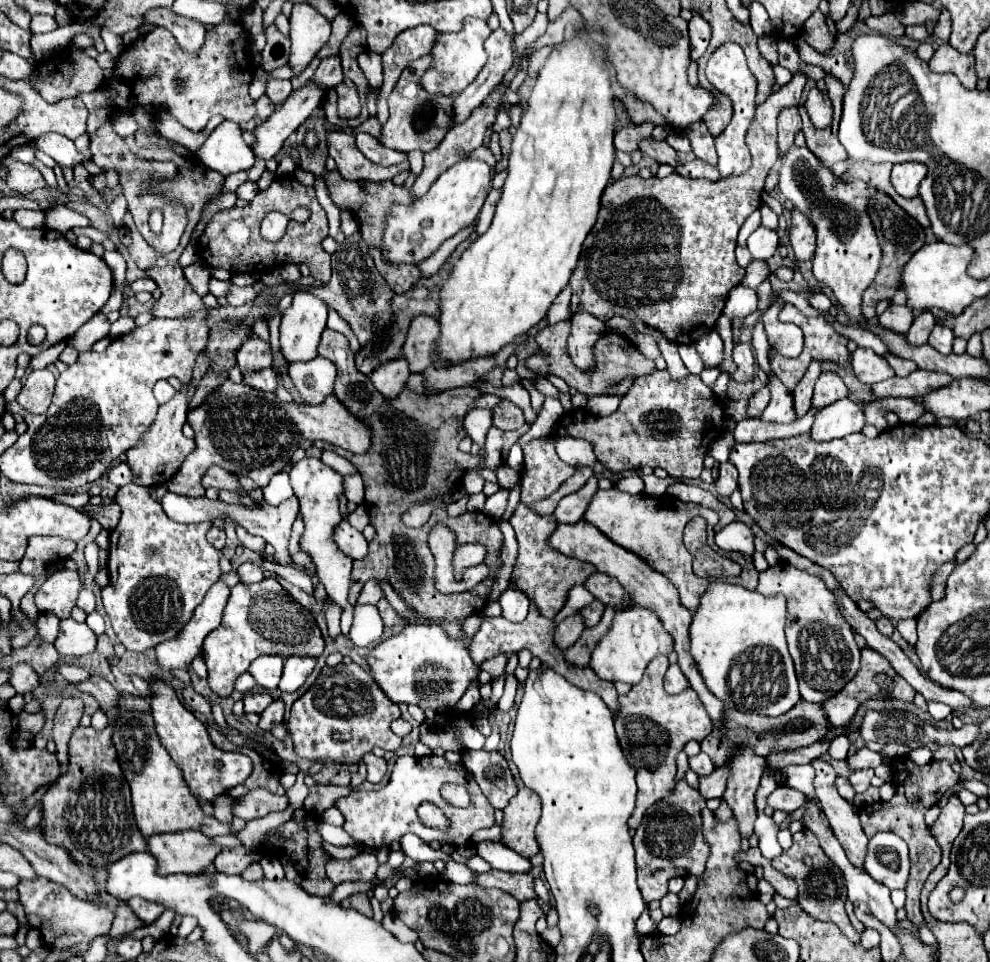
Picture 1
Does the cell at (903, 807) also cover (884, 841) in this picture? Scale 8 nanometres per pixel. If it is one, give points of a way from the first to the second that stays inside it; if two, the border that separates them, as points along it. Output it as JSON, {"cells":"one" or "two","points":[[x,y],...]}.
{"cells":"two","points":[[869,839],[876,836],[879,832],[889,831],[897,834],[907,843],[910,874],[904,890]]}

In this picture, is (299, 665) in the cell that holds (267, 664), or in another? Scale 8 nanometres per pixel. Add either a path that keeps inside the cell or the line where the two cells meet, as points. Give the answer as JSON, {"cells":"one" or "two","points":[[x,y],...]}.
{"cells":"two","points":[[278,688],[279,682],[281,681],[282,671],[285,665],[285,659]]}

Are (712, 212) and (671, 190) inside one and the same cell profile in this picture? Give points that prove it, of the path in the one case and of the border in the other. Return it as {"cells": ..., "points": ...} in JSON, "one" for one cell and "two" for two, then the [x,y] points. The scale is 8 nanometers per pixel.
{"cells":"one","points":[[691,200]]}

